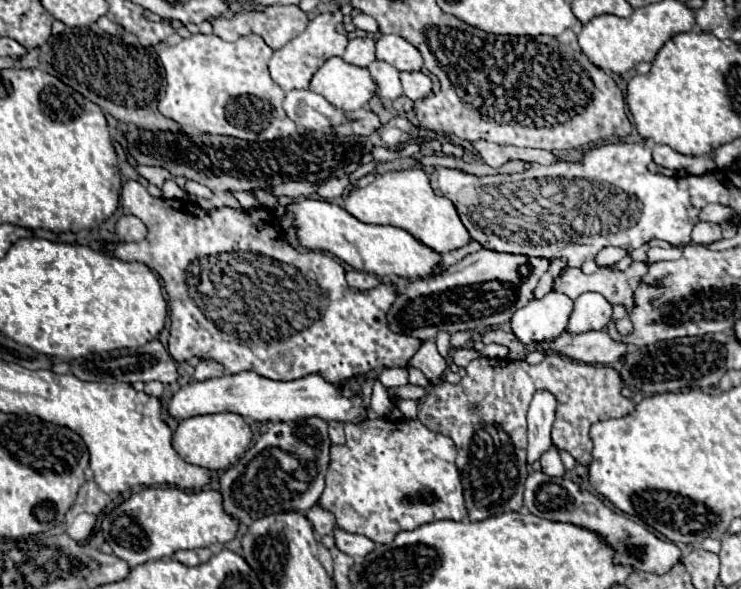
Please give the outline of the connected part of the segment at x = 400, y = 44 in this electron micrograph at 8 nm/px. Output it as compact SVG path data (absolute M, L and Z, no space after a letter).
M382 34L376 40L376 58L392 64L398 70L422 70L422 54L402 36Z

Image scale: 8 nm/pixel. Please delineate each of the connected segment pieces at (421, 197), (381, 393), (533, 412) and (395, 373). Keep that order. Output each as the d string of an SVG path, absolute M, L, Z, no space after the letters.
M422 168L386 172L378 176L372 184L350 190L348 198L344 198L344 210L366 224L390 224L404 228L412 236L416 236L422 244L430 246L440 254L470 242L470 234L460 222L454 204L448 198L434 194L428 176Z
M376 380L374 382L374 394L370 398L370 412L378 418L390 418L392 416L392 402L390 402L390 396L388 396L388 390Z
M546 390L536 392L528 408L528 464L534 464L540 460L540 454L552 448L550 428L554 422L554 412L554 396Z
M386 368L382 370L382 374L378 376L378 380L386 386L386 388L396 388L396 386L404 386L408 382L408 370L406 368Z

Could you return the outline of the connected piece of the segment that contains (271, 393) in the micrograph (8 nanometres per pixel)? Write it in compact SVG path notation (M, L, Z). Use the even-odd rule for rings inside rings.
M238 372L238 374L226 374L220 378L210 378L204 382L190 382L182 386L168 404L168 414L176 420L186 420L192 416L202 414L216 414L216 412L236 412L244 418L266 422L266 420L304 420L310 416L318 416L326 422L338 420L338 422L360 422L366 418L366 408L362 406L362 398L346 398L338 394L338 388L334 384L328 384L322 376L310 374L298 380L290 382L278 382L264 378L256 372Z

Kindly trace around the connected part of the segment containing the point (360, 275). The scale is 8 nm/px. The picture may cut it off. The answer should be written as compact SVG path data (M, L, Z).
M350 270L346 274L346 280L352 288L358 288L358 290L370 290L374 286L378 286L378 278L374 274L368 274L368 272L360 272L360 270Z

